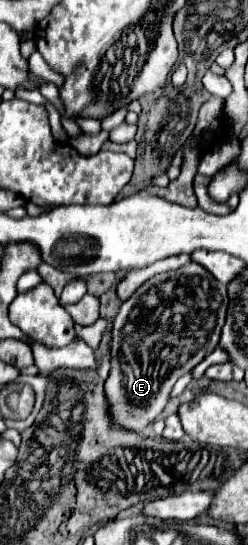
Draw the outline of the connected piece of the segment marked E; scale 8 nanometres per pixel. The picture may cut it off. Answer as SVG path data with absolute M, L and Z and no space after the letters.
M194 262L152 276L120 306L110 340L112 370L104 386L114 424L144 430L154 422L174 382L218 346L226 306L226 286Z

